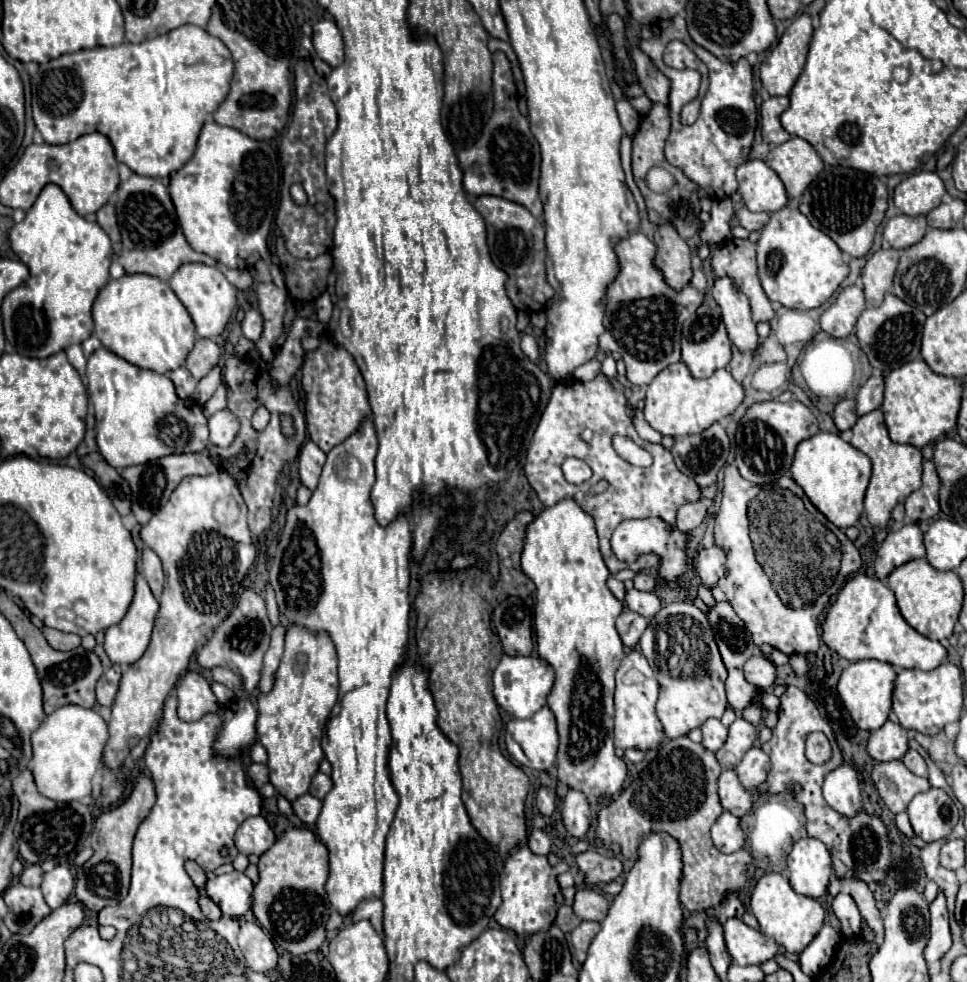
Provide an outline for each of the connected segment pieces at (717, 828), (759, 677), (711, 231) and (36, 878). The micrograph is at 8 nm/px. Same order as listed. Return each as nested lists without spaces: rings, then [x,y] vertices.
[[[723,812],[717,818],[717,822],[713,824],[711,836],[713,836],[715,848],[725,854],[731,854],[731,852],[743,848],[743,844],[745,844],[745,834],[739,828],[739,818],[735,818],[731,812]]]
[[[757,654],[757,656],[751,656],[747,662],[745,662],[745,678],[755,684],[757,688],[765,690],[765,688],[771,688],[777,674],[775,674],[775,666],[769,658],[765,658],[763,654]]]
[[[731,198],[715,200],[711,208],[711,220],[699,230],[699,238],[707,246],[721,246],[731,236],[731,218],[733,202]]]
[[[27,864],[19,876],[19,882],[23,886],[39,886],[41,880],[43,880],[43,870],[39,864]]]

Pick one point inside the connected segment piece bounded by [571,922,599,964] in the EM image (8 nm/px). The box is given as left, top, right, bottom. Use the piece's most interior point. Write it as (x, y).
(581, 937)

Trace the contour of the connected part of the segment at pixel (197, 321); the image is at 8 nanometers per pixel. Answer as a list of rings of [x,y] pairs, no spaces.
[[[183,264],[169,280],[169,286],[171,290],[177,294],[177,298],[183,302],[183,306],[187,308],[193,324],[195,324],[195,330],[197,330],[197,336],[201,338],[213,338],[213,336],[219,336],[233,310],[235,310],[235,304],[237,304],[237,290],[235,286],[225,278],[225,274],[221,272],[221,268],[217,266],[207,266],[207,264]]]

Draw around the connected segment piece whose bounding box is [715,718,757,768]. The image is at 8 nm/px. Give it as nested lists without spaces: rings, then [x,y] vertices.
[[[737,718],[731,726],[729,726],[729,738],[727,742],[715,752],[717,762],[723,768],[735,768],[741,758],[745,756],[745,752],[753,746],[757,738],[757,730],[753,724],[749,724],[743,718]]]

